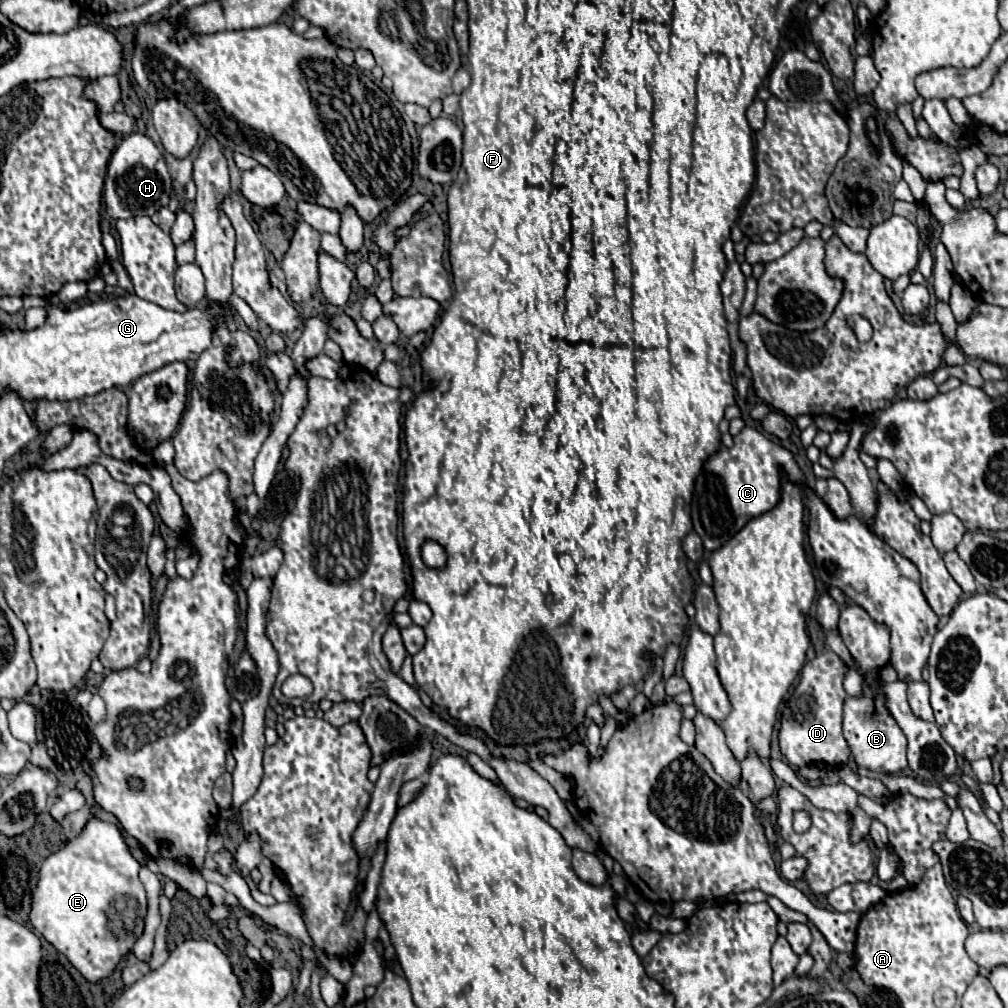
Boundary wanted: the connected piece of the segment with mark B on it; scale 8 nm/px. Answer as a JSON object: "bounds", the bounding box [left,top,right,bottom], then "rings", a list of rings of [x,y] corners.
{"bounds":[844,682,908,774],"rings":[[[864,682],[864,690],[866,690],[864,698],[848,696],[848,700],[846,700],[846,706],[844,706],[844,738],[846,738],[846,742],[852,750],[858,766],[866,766],[866,768],[876,770],[876,772],[898,774],[902,768],[908,766],[906,736],[902,734],[902,730],[898,728],[894,718],[890,718],[890,714],[886,714],[886,706],[884,706],[882,698],[878,698],[878,694],[874,694],[870,690],[868,682]]]}

